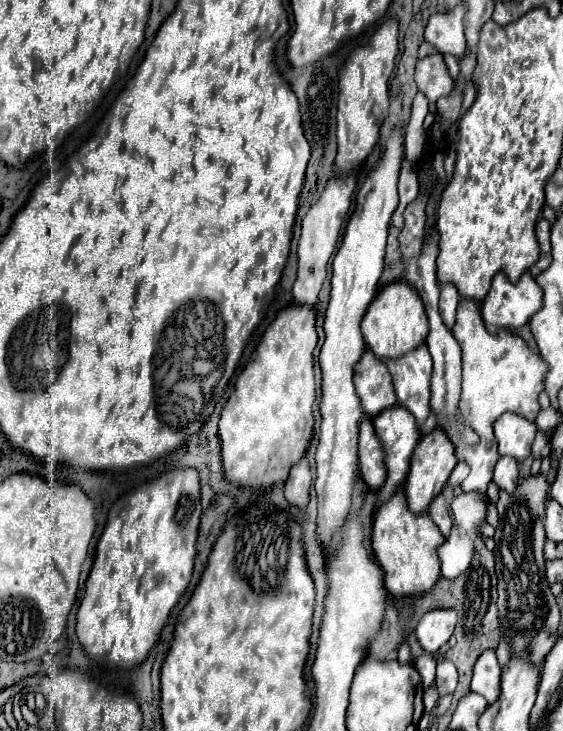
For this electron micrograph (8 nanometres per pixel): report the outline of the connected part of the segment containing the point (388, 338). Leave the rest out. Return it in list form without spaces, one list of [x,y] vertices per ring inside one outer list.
[[[394,281],[386,285],[376,295],[374,303],[368,307],[368,313],[362,319],[362,333],[368,349],[380,361],[398,359],[408,351],[414,351],[416,347],[424,345],[428,335],[428,317],[418,291],[406,281]]]

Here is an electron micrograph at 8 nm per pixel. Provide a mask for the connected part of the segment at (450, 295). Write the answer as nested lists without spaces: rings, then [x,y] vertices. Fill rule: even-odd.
[[[452,283],[440,285],[440,315],[448,327],[454,327],[456,323],[456,307],[458,307],[460,295]]]

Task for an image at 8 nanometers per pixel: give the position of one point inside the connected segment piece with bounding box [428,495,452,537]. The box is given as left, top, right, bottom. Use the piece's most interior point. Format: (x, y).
(438, 511)

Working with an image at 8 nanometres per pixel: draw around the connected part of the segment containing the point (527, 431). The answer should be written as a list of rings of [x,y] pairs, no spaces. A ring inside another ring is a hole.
[[[504,413],[494,423],[494,433],[498,439],[500,455],[512,455],[518,461],[524,461],[532,453],[538,427],[534,421],[528,421],[516,413]]]

